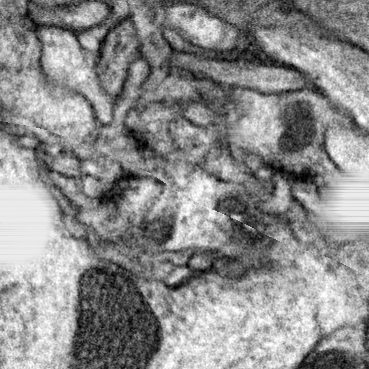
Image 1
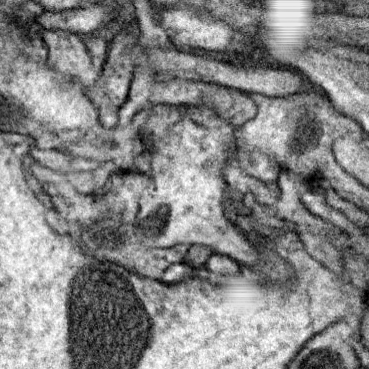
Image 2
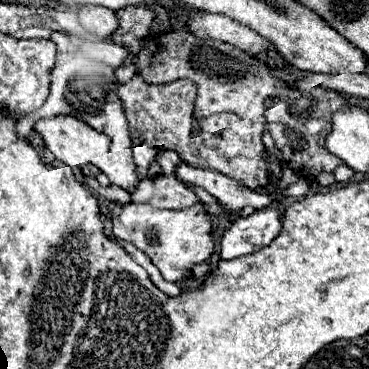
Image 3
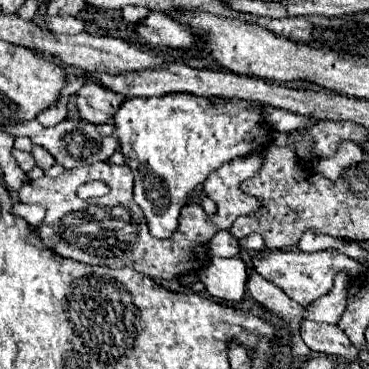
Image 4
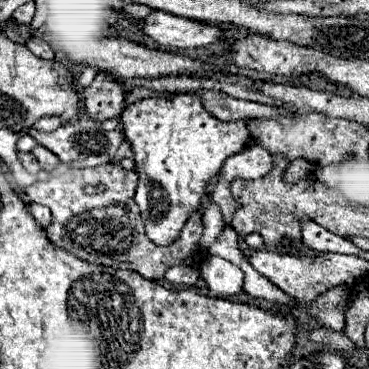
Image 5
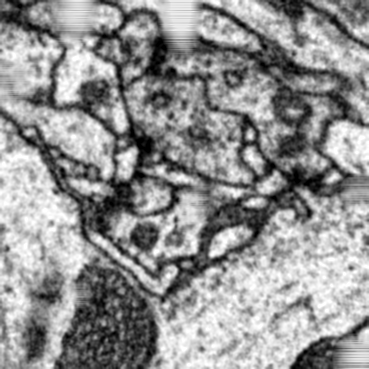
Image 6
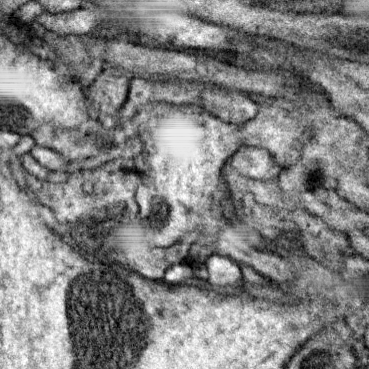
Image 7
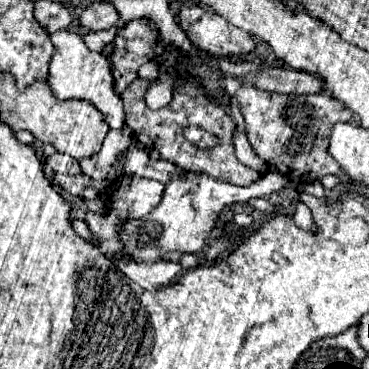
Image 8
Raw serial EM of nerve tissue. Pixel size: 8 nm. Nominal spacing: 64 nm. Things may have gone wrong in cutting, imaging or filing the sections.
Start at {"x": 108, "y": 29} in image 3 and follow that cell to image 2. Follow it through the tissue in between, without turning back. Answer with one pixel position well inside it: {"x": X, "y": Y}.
{"x": 82, "y": 21}

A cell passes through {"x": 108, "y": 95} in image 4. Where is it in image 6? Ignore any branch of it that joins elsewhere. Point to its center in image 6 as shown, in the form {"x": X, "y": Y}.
{"x": 142, "y": 36}

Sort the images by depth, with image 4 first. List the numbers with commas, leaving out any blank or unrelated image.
4, 5, 7, 2, 1, 8, 6, 3

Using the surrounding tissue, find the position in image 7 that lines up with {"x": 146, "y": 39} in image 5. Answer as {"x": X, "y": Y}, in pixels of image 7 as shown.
{"x": 146, "y": 39}

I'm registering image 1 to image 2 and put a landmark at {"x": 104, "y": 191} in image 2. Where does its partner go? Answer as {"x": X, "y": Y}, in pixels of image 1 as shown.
{"x": 111, "y": 194}

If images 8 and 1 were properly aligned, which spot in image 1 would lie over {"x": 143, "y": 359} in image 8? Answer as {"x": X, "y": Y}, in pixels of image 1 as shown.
{"x": 150, "y": 362}

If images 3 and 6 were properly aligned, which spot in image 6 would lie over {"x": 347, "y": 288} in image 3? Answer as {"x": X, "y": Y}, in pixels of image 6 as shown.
{"x": 336, "y": 290}

